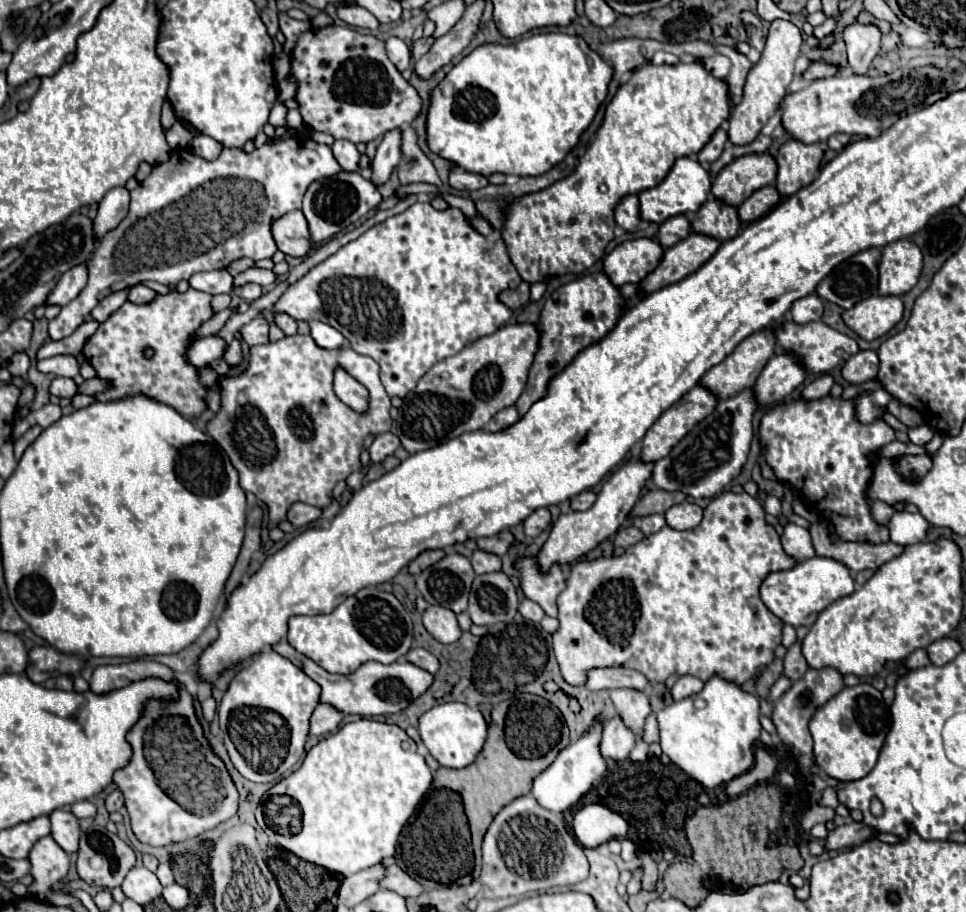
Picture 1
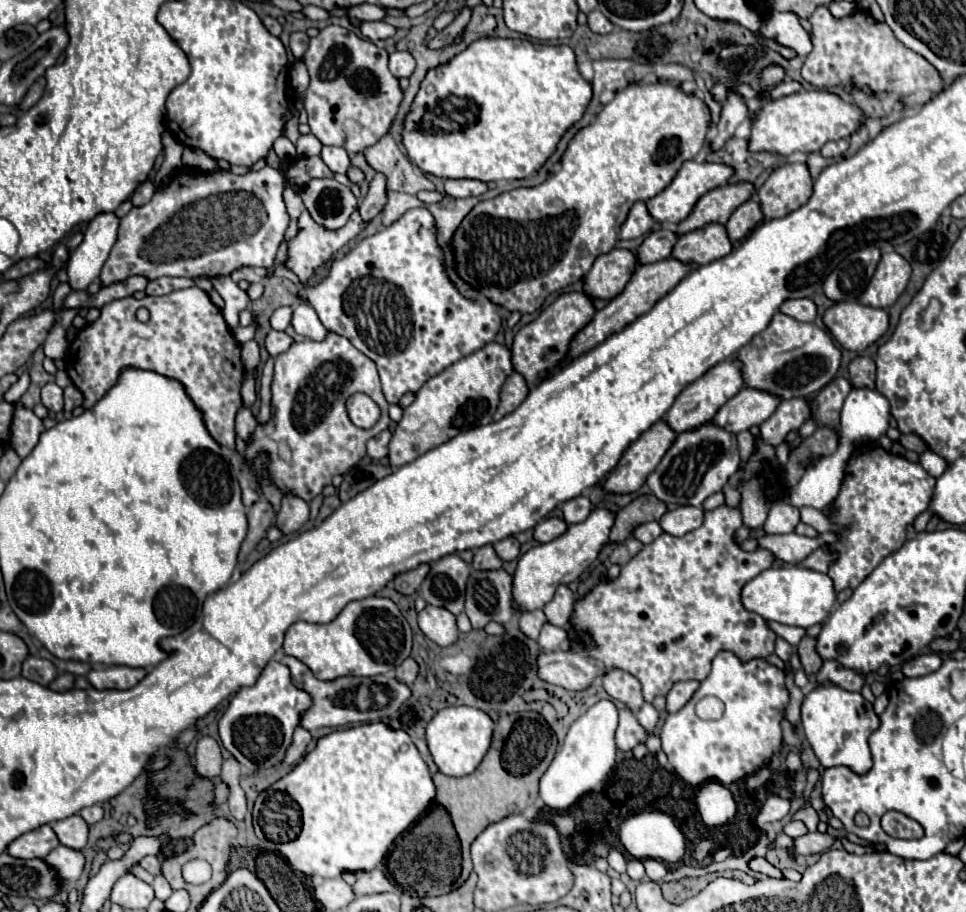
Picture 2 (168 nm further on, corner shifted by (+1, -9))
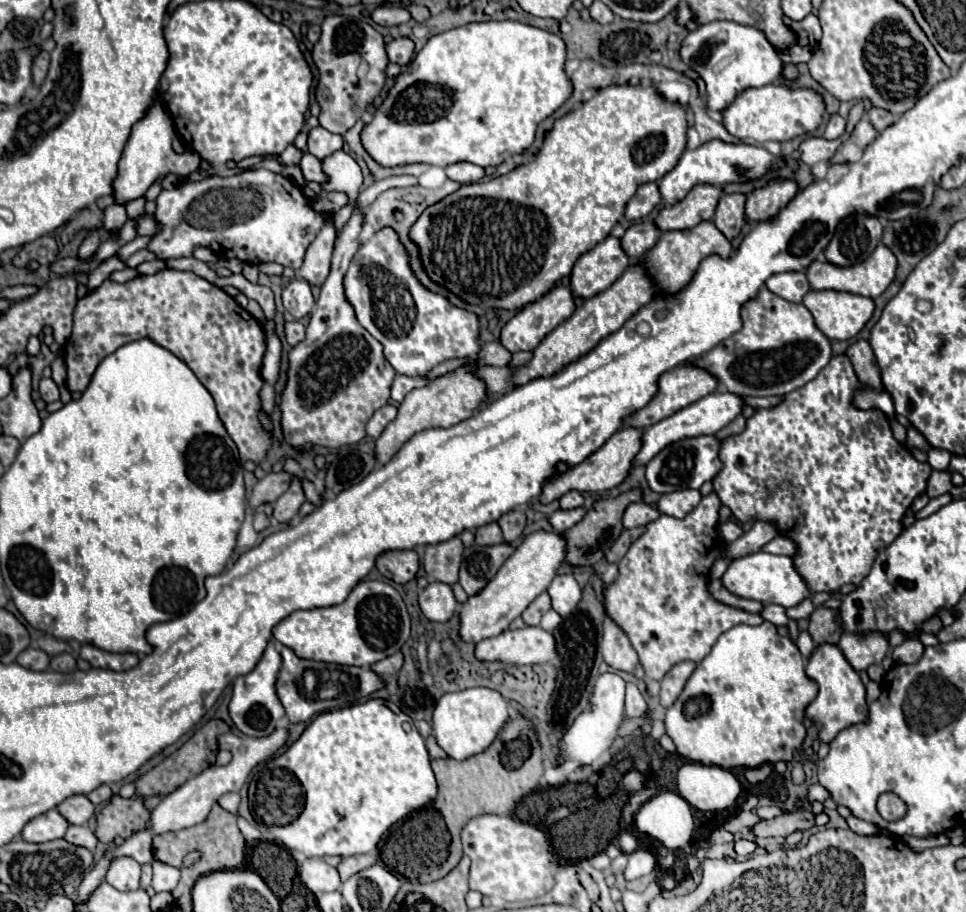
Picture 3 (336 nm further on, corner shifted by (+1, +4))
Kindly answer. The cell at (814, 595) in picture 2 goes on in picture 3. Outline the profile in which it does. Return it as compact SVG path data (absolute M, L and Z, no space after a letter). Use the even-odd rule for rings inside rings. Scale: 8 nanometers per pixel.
M758 551L746 557L738 557L730 563L728 571L722 577L724 587L744 599L754 599L760 603L776 603L782 607L796 607L798 603L802 603L804 599L812 597L812 591L808 589L806 581L802 579L802 575L796 571L792 557L784 557L784 555L770 555L766 551Z

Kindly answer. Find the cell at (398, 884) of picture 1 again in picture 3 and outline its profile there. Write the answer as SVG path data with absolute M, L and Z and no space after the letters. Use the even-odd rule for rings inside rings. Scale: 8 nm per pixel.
M356 855L356 857L346 857L342 859L342 863L338 865L338 871L340 871L340 877L342 881L346 881L348 877L352 877L354 873L360 873L362 869L368 869L372 865L378 863L378 857L376 855Z

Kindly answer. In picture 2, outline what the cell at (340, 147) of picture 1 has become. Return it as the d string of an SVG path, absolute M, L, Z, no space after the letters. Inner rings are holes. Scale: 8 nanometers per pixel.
M324 146L320 152L320 158L324 160L324 164L332 170L332 172L340 172L344 174L350 166L350 158L346 154L344 148L336 148L336 146Z

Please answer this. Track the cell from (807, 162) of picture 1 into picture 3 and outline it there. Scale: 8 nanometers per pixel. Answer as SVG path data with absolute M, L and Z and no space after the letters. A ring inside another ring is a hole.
M778 177L768 181L766 187L756 189L748 195L746 219L764 221L764 217L772 217L772 213L778 213L796 193L798 193L798 185L794 179Z

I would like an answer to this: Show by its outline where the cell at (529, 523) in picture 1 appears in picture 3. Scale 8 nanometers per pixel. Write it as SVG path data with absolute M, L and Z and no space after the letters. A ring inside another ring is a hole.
M576 507L576 509L570 509L570 511L564 511L564 509L558 509L554 511L548 519L550 519L550 525L554 527L556 533L564 533L568 529L572 529L582 517L584 517L584 509L582 507Z

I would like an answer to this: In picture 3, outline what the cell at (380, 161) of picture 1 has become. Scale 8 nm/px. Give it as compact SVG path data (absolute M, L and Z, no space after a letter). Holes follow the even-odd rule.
M356 207L352 211L352 217L348 219L348 223L336 235L330 273L320 289L316 309L312 311L310 325L306 327L306 337L288 351L288 381L280 395L280 405L278 405L280 413L282 413L280 427L282 427L282 435L284 435L286 443L298 451L308 451L314 445L332 449L332 447L358 443L366 435L366 431L364 431L366 421L374 415L376 409L388 405L390 387L396 377L396 371L392 369L392 365L388 365L388 361L384 361L382 345L356 321L352 307L348 305L348 301L344 301L342 277L358 249L358 235L362 231L362 223L364 223L364 211L360 207Z

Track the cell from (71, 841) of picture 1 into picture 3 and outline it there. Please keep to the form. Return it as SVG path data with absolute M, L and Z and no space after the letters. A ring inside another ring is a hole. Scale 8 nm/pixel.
M74 795L62 801L58 805L58 811L72 825L86 825L94 813L94 805L84 795Z

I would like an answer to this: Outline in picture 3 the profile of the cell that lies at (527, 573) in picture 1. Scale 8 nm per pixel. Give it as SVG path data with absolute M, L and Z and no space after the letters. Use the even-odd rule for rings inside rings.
M566 573L566 575L556 575L554 577L554 581L548 587L548 595L552 599L552 609L558 615L568 617L576 609L576 605L580 601L582 589L580 589L578 581L572 575Z

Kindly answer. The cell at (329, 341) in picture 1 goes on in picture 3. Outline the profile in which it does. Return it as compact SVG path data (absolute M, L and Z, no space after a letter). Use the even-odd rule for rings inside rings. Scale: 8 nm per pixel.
M294 279L292 283L288 283L282 293L282 301L284 301L284 309L294 319L306 317L314 307L314 295L304 279Z

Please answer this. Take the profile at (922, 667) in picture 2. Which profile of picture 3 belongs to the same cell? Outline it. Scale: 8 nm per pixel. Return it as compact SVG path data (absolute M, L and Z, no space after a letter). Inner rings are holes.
M908 637L892 653L894 661L898 661L898 663L916 663L916 661L920 661L922 655L924 655L924 645L916 637Z

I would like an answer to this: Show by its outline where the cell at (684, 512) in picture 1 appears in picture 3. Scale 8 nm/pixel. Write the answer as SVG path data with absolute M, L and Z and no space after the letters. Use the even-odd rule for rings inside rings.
M682 489L682 491L666 493L658 501L658 511L664 515L682 519L700 503L700 499L702 499L700 491L694 491L694 489Z

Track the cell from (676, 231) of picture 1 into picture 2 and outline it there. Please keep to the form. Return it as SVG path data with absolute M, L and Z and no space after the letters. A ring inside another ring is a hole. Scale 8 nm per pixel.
M660 228L656 232L650 232L644 242L636 250L636 258L640 264L650 264L658 262L670 256L674 244L676 244L676 232L670 232L666 228Z

